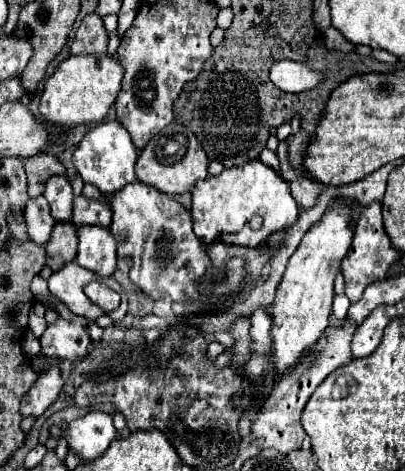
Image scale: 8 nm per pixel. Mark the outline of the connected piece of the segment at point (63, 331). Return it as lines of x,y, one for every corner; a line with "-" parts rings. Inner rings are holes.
57,319
41,335
41,353
61,361
75,361
87,355
91,337
79,321

